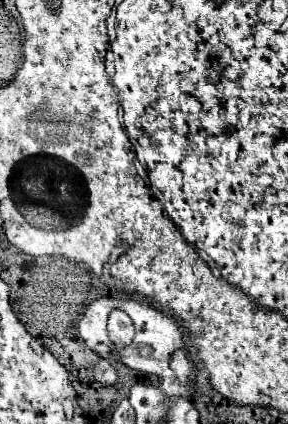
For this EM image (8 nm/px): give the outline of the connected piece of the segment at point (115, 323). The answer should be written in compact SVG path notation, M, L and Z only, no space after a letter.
M113 310L109 314L109 338L116 346L116 351L112 353L111 359L120 361L118 352L131 344L134 334L133 322L131 322L131 318L125 312Z

